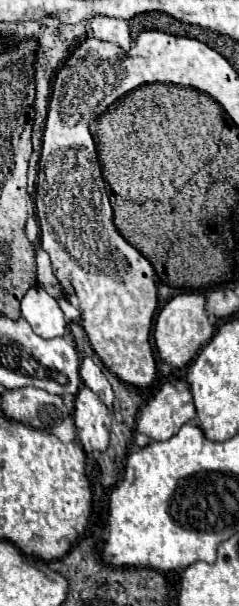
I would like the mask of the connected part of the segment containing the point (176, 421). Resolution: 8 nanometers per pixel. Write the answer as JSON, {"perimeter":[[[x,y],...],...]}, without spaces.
{"perimeter":[[[177,381],[176,385],[172,382],[166,382],[148,399],[148,403],[144,403],[144,405],[140,407],[138,417],[136,417],[136,431],[148,435],[148,437],[154,439],[154,441],[166,441],[166,439],[170,439],[174,433],[178,433],[178,429],[180,429],[184,423],[188,423],[190,419],[194,419],[194,403],[190,401],[190,389],[188,385],[183,381],[181,381],[181,383]]]}

